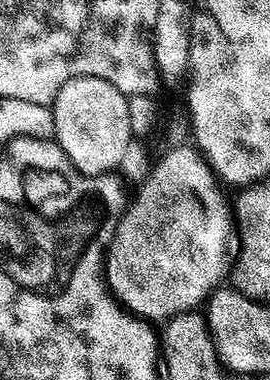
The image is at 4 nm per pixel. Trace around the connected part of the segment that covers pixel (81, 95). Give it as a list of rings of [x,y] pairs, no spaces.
[[[72,78],[63,84],[63,88],[59,88],[51,109],[55,120],[53,138],[80,174],[107,174],[118,169],[116,166],[124,160],[129,150],[129,141],[134,141],[135,136],[127,116],[127,96],[119,92],[115,84],[98,78]]]

